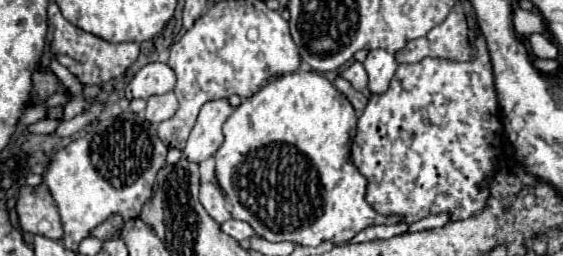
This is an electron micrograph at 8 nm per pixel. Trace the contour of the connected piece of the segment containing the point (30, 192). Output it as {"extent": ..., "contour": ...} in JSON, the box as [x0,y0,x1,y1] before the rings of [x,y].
{"extent":[16,184,62,240],"contour":[[[44,184],[38,188],[24,186],[18,194],[16,212],[20,216],[22,232],[40,234],[50,240],[62,238],[62,220],[58,218],[58,206]]]}

